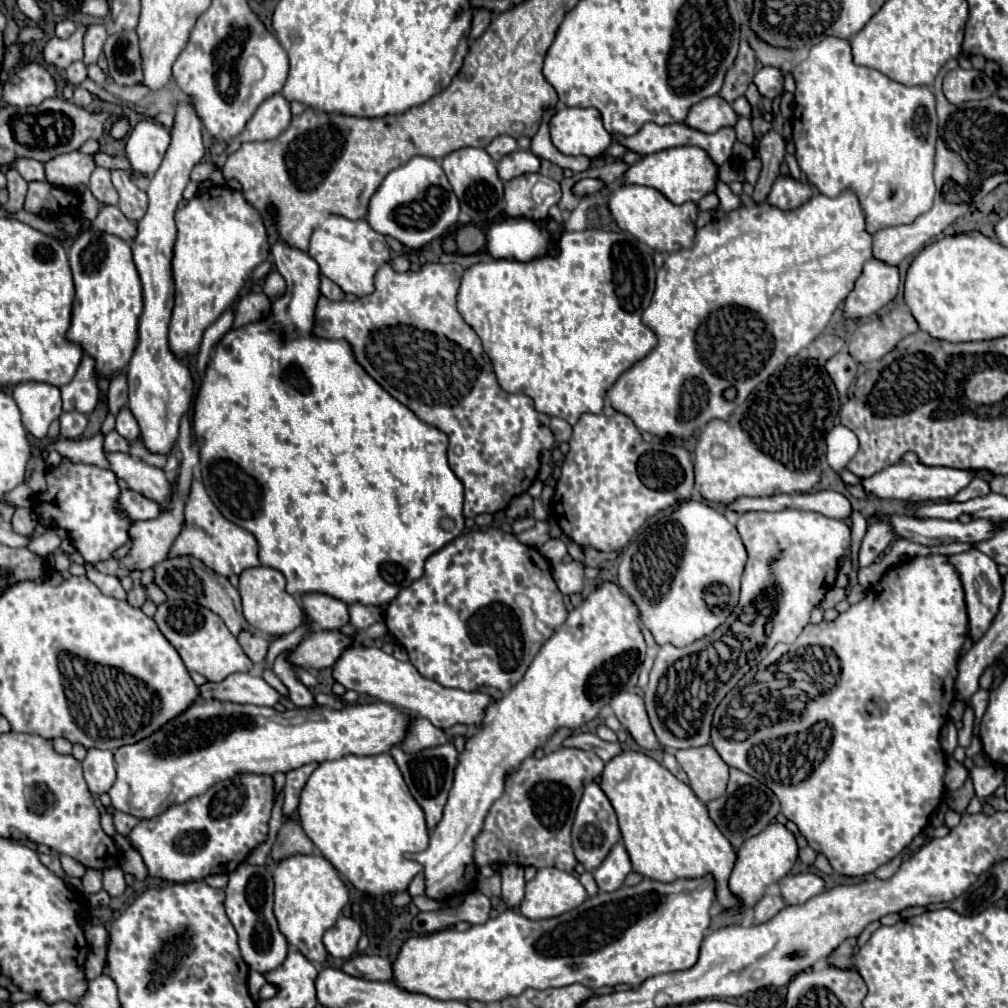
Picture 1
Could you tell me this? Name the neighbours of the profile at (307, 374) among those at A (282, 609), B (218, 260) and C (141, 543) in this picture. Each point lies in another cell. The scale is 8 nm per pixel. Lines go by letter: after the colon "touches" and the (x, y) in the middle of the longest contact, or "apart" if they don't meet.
A: touches (284, 578)
B: touches (269, 251)
C: touches (198, 460)

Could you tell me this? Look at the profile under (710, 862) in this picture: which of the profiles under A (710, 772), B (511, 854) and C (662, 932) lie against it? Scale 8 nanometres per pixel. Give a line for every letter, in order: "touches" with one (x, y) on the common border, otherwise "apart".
A: touches (695, 794)
B: touches (602, 772)
C: touches (687, 878)

